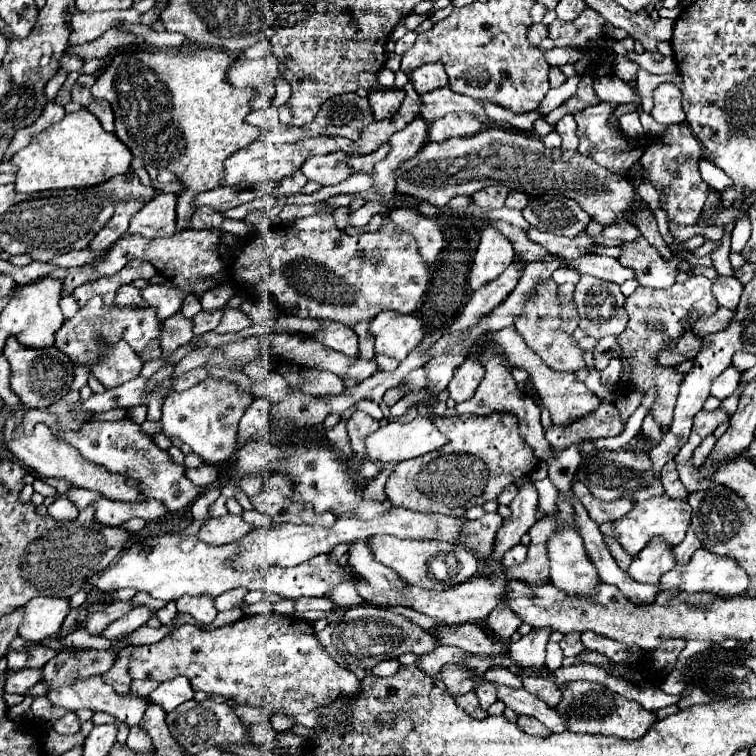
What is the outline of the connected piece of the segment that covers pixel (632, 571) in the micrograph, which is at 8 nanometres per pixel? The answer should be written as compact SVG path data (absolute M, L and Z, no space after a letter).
M654 541L644 551L640 551L640 555L634 557L634 561L626 573L632 579L636 579L638 583L656 585L658 579L666 571L670 571L674 565L676 565L676 561L672 559L672 549L664 543Z

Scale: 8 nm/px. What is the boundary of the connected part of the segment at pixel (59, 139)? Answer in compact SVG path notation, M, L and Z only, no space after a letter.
M80 109L66 115L60 123L50 125L44 133L36 135L28 147L20 149L14 159L18 165L16 191L18 193L38 193L54 189L84 189L100 185L116 175L130 171L132 153L114 133L102 129L100 121L88 111Z

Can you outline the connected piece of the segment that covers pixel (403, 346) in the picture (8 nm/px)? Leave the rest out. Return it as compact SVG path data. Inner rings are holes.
M382 311L370 321L370 331L376 337L376 353L396 357L398 361L424 339L422 321L414 315L402 315L396 311Z

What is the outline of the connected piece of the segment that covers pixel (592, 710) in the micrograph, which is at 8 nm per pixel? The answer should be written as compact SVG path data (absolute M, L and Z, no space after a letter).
M590 681L568 683L562 693L562 701L556 705L556 711L560 711L566 717L568 729L574 733L612 735L620 739L640 739L646 735L652 723L658 721L654 711L648 711L640 703L628 701L622 695L610 691L608 687L600 683L590 683Z

